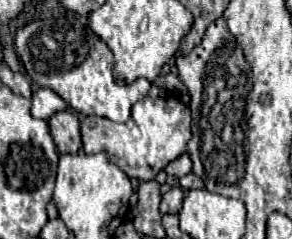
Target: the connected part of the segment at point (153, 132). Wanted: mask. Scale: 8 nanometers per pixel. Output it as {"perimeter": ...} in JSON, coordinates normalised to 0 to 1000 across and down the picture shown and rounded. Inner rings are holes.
{"perimeter":[[[524,351],[510,393],[449,452],[449,494],[428,519],[401,519],[346,485],[284,485],[277,577],[298,644],[366,628],[380,644],[380,678],[394,678],[442,745],[524,753],[538,720],[640,628],[640,594],[654,586],[654,469],[599,385]]]}

